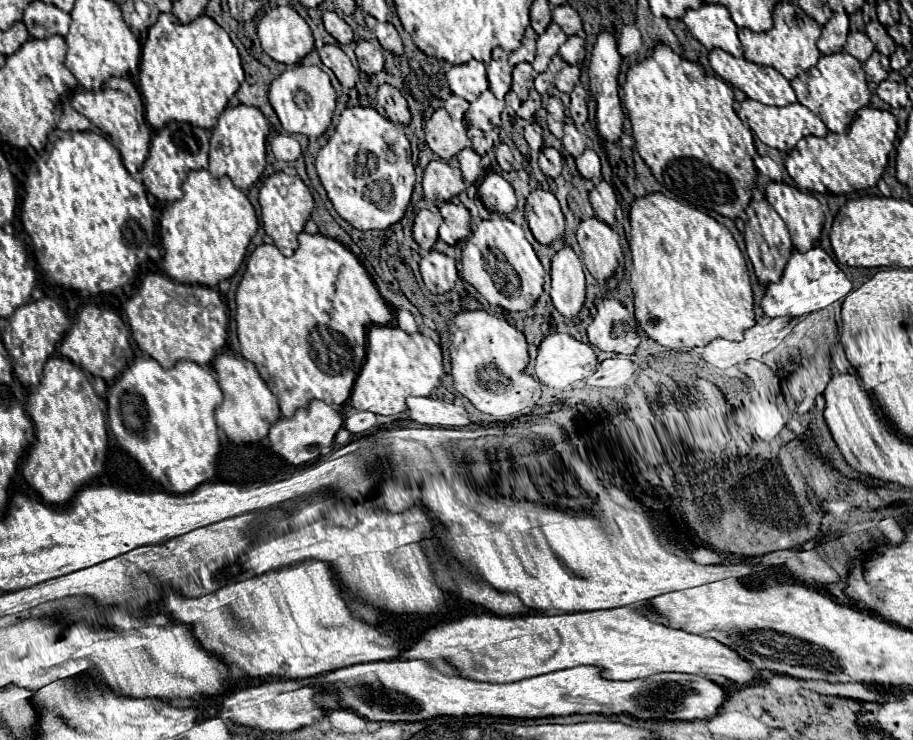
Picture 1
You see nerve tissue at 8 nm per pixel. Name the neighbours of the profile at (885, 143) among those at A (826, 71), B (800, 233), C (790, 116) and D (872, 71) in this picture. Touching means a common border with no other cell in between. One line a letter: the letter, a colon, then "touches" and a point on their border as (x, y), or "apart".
A: touches (850, 124)
B: touches (804, 190)
C: touches (804, 137)
D: apart

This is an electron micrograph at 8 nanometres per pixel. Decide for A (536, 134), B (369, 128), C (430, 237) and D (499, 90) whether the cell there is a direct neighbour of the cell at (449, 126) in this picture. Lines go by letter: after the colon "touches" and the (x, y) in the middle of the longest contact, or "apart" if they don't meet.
A: apart
B: apart
C: apart
D: apart

